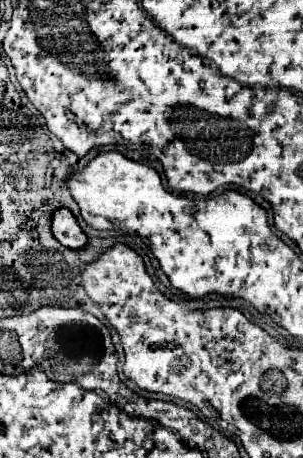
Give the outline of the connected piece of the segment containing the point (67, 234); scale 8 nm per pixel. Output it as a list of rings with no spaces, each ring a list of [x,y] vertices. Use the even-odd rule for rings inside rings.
[[[59,207],[53,211],[51,233],[61,245],[65,245],[69,249],[81,249],[87,243],[87,235],[77,225],[73,213],[69,213],[65,207]]]

